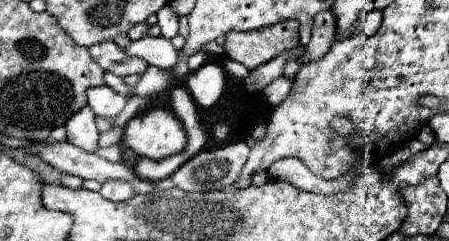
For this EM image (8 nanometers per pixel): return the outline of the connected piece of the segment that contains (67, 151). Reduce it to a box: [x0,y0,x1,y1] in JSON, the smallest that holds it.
[26,142,156,194]

